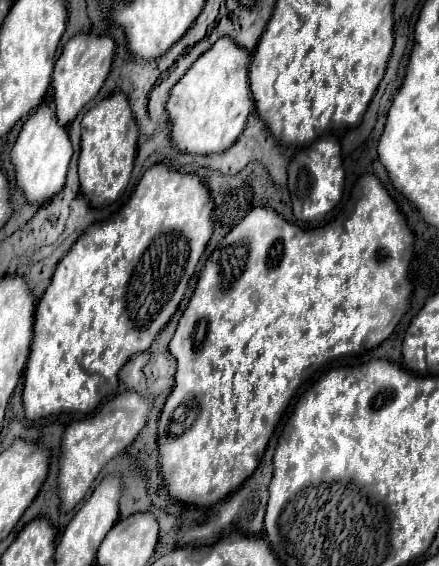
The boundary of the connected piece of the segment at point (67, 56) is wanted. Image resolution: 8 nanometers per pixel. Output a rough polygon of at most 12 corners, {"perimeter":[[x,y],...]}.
{"perimeter":[[77,34],[53,70],[61,126],[97,96],[113,38]]}

